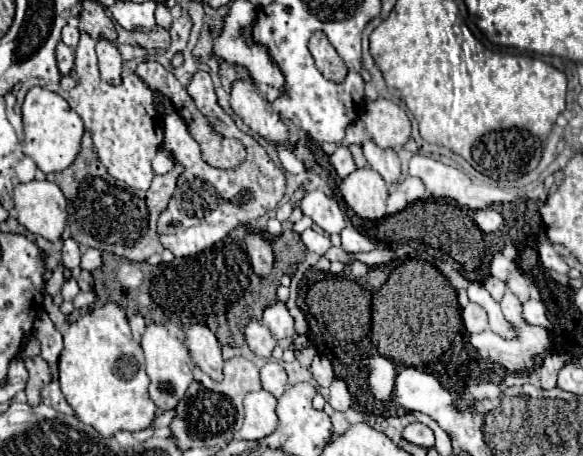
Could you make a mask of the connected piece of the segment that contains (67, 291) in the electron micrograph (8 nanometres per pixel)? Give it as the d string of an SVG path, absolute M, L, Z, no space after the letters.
M74 279L67 280L61 288L61 294L64 301L72 301L80 291Z

